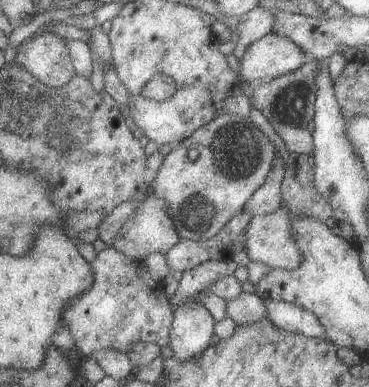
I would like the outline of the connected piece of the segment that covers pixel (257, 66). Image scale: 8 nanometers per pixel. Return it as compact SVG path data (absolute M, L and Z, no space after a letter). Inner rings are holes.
M272 32L245 48L240 58L241 82L257 85L301 67L305 52L292 40Z

